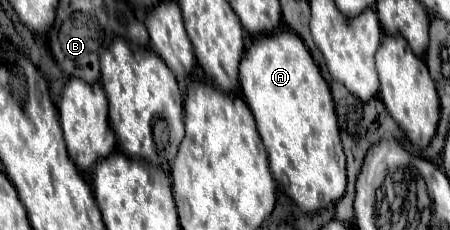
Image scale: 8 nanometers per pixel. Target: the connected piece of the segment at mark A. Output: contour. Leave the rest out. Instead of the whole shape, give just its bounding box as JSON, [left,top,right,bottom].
[239,30,345,212]

